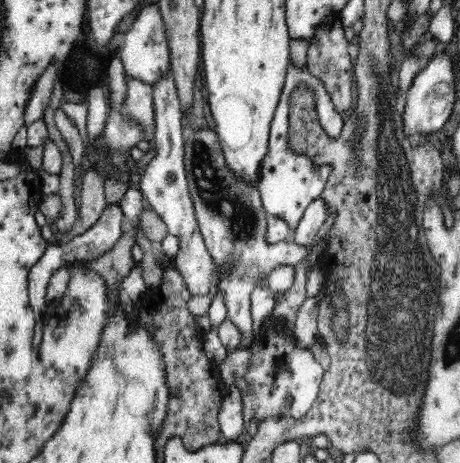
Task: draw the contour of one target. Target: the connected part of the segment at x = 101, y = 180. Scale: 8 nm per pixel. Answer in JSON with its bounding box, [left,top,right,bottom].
[56,168,106,246]

